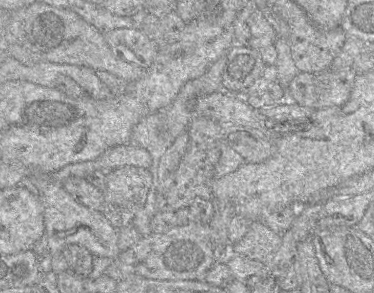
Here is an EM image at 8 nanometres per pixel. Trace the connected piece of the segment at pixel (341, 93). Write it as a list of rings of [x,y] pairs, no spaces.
[[[353,68],[299,72],[285,90],[285,98],[313,110],[342,106],[350,97],[357,75]]]

